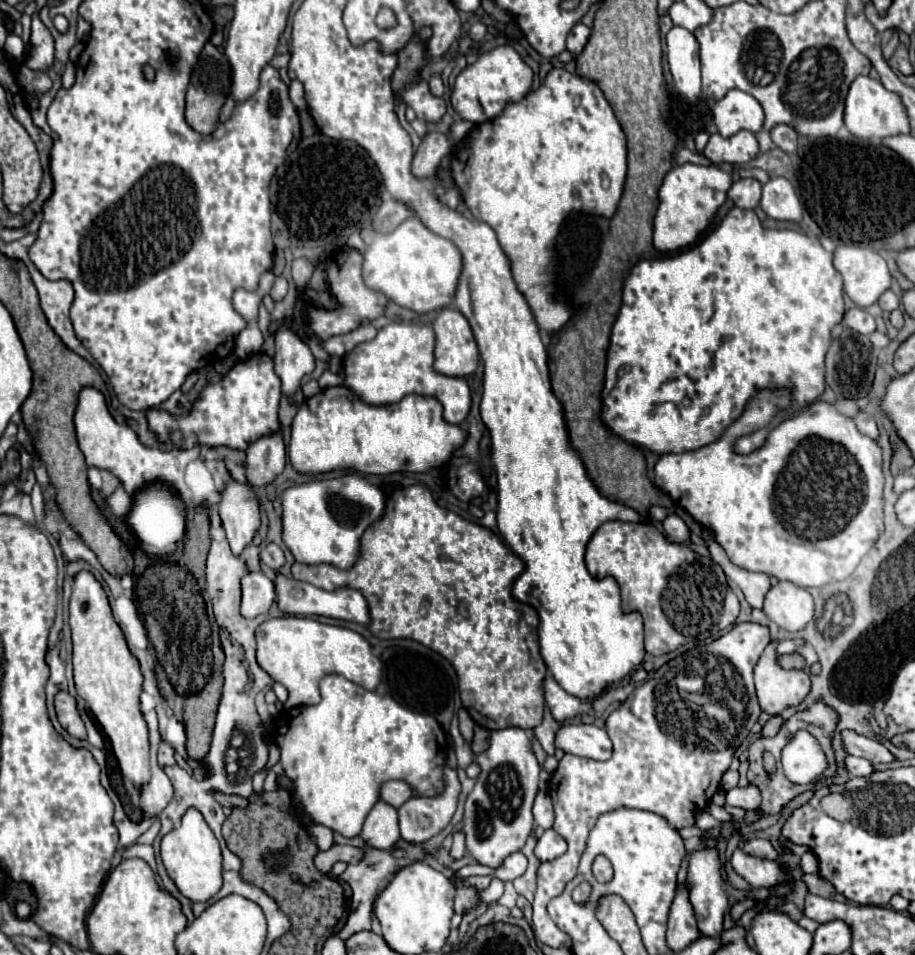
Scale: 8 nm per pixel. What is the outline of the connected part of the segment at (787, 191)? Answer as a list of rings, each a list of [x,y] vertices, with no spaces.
[[[771,178],[763,186],[763,212],[773,220],[801,222],[803,206],[787,178]]]

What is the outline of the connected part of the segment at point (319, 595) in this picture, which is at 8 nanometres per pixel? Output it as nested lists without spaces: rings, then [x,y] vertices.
[[[277,576],[277,602],[279,608],[285,614],[303,614],[303,616],[329,616],[329,618],[337,618],[337,620],[345,620],[345,622],[357,622],[357,624],[369,624],[371,616],[369,616],[369,606],[367,600],[363,598],[363,594],[359,590],[353,588],[341,588],[341,590],[321,590],[315,588],[313,584],[307,582],[299,582],[293,578],[285,578],[285,576]]]

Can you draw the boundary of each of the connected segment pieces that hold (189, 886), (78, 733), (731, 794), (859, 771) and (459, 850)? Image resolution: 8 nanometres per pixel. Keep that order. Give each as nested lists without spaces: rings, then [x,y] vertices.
[[[189,808],[183,814],[183,822],[179,828],[173,828],[169,834],[161,840],[161,858],[169,872],[169,876],[175,880],[177,888],[183,896],[187,896],[193,902],[205,902],[211,896],[215,896],[223,884],[221,878],[221,846],[205,822],[203,814],[197,808]]]
[[[59,692],[55,696],[55,710],[57,710],[57,718],[61,722],[61,726],[75,738],[87,738],[85,732],[85,724],[79,716],[77,710],[77,702],[69,692]]]
[[[747,786],[747,788],[731,788],[727,790],[727,804],[729,806],[739,806],[743,810],[755,810],[761,802],[761,796],[759,796],[759,790],[753,788],[753,786]]]
[[[847,756],[843,764],[845,764],[845,770],[849,772],[849,776],[869,776],[873,772],[873,766],[865,758]]]
[[[455,832],[455,834],[453,834],[451,856],[453,856],[453,858],[461,858],[463,854],[465,854],[465,838],[463,838],[463,832]]]

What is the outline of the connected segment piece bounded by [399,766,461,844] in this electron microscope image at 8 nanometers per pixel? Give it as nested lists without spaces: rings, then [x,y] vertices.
[[[445,766],[443,790],[435,796],[411,796],[399,808],[401,838],[407,842],[423,844],[439,834],[455,814],[461,784],[457,772]]]

